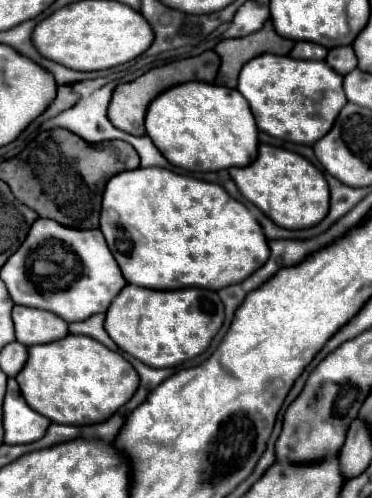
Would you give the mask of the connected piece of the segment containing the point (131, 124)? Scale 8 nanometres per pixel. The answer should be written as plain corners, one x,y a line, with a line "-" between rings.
208,50
200,56
194,56
194,58
186,58
186,60
176,60
176,62
170,62
170,64
164,64
164,66
158,66
158,68
152,68
148,70
146,74
142,74
140,78
136,78
134,82
128,82
128,84
120,84
116,86
114,90
114,96
110,100
110,108
108,108
108,118
110,122
124,130
124,132
130,132
134,136
142,136
146,134
144,130
144,114
146,114
146,108
148,104
162,92
162,90
168,90
172,88
174,84
180,84
180,82
190,82
190,80
202,80
202,82
212,82
216,72
218,72
218,66
220,66
220,58
214,50

